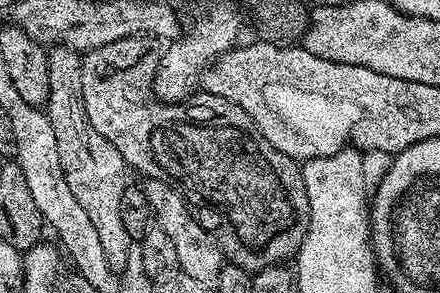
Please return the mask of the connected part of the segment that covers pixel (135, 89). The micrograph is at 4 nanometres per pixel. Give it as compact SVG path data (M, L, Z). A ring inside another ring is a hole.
M139 36L123 37L114 43L106 43L97 49L89 49L87 53L83 54L80 62L82 99L86 103L86 115L90 119L90 127L94 127L94 131L98 131L98 135L102 135L102 139L106 139L106 143L113 145L118 151L118 155L122 155L125 166L129 170L137 169L142 175L141 178L167 181L169 185L179 187L184 191L193 189L198 196L205 197L208 201L213 201L218 208L228 215L228 221L232 224L232 229L236 232L237 239L248 248L249 255L256 257L255 268L257 270L268 268L271 265L284 265L291 262L302 247L304 236L308 230L308 220L310 219L310 203L306 199L306 187L304 186L304 175L301 166L293 161L291 157L282 155L282 151L275 149L260 133L260 128L250 119L250 115L246 111L242 111L242 107L238 107L226 99L200 91L179 103L160 100L152 92L153 70L151 68L143 69L140 66L140 41L141 38Z

